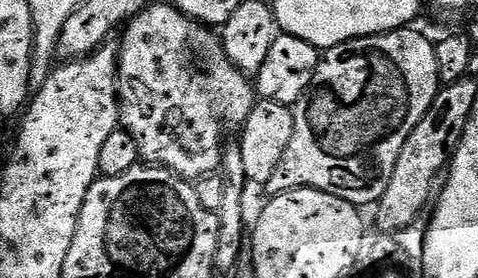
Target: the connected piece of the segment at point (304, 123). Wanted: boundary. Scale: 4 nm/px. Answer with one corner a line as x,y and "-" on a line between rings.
402,28
392,30
386,34
372,34
366,38
356,38
326,50
320,55
317,71
307,88
307,92
303,92
303,96
293,107
295,133
291,135
291,144
287,144
287,152
283,152
283,160
279,160
279,168
275,168
271,180
267,180
267,184
263,188
266,195
272,196
283,192
291,192
292,190
311,188
312,190
322,190
331,196
347,200
352,206
358,208
365,208
368,202
370,204
380,202
383,192
387,192
387,184
391,180
391,172
395,172
395,160
399,160
399,152
403,152
403,144
407,144
407,136
411,136
411,132
415,132
415,124
419,124
419,120
423,120
427,108
431,108
431,104
441,86
439,68
435,64
434,39
432,37
429,39
427,35
420,34
419,31
413,29
417,28

